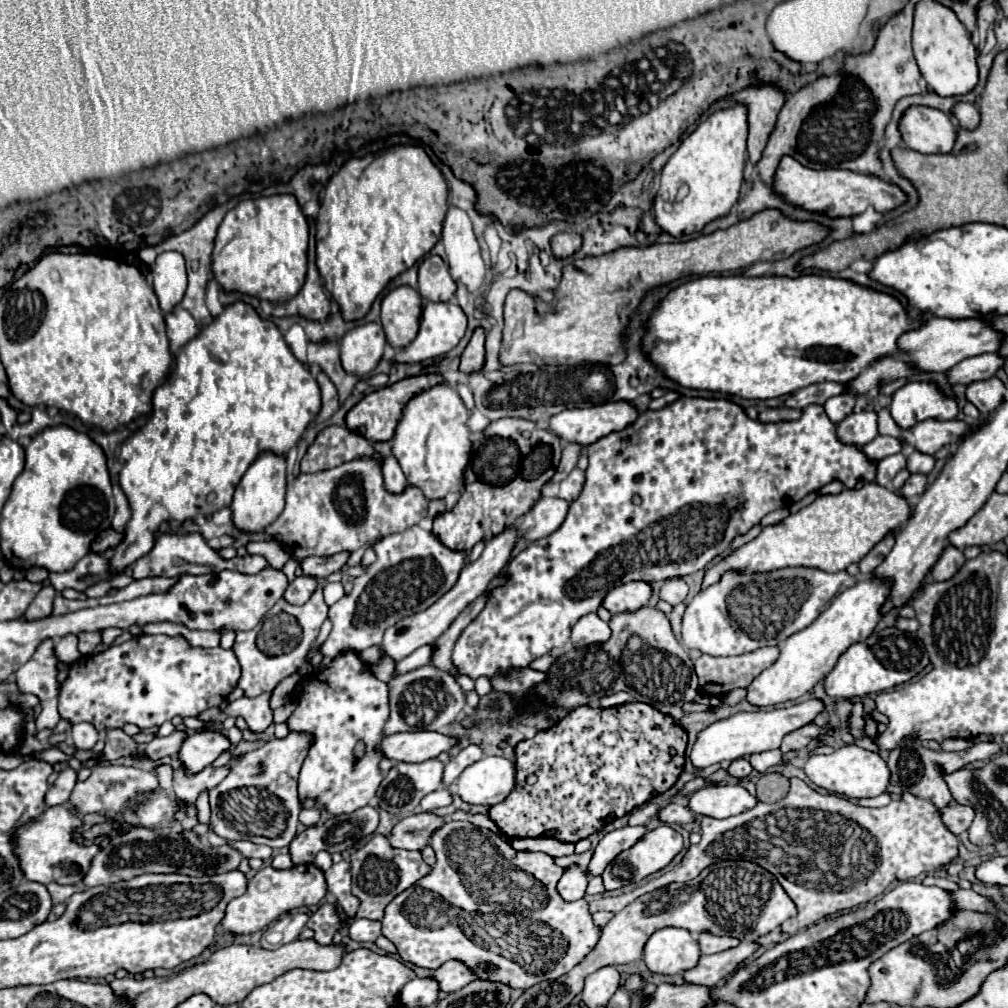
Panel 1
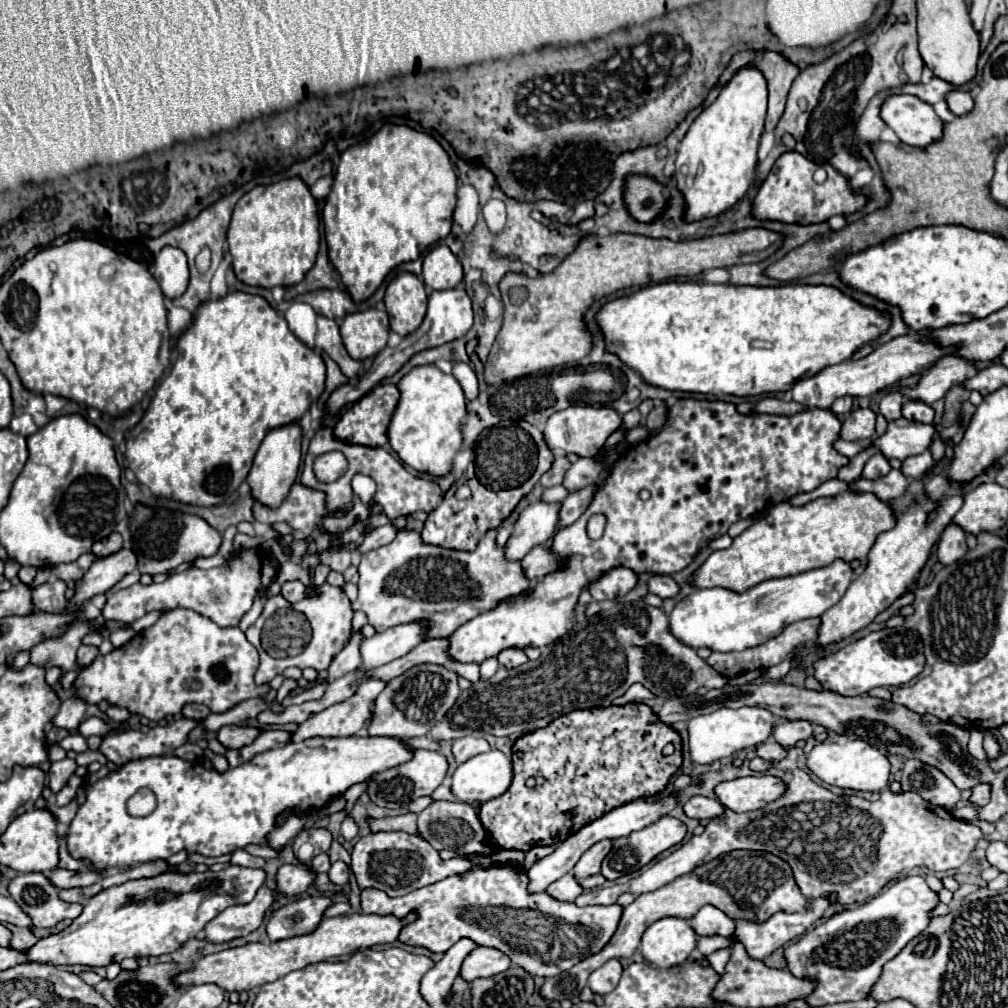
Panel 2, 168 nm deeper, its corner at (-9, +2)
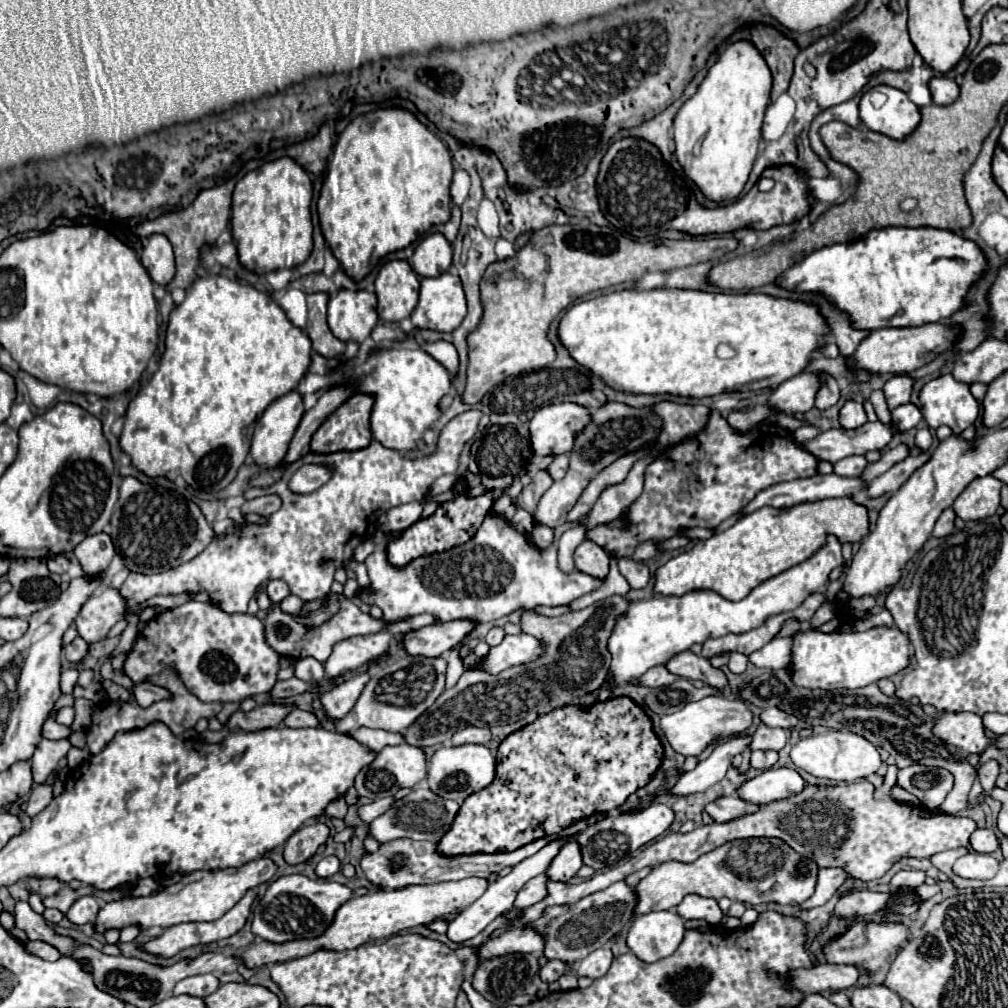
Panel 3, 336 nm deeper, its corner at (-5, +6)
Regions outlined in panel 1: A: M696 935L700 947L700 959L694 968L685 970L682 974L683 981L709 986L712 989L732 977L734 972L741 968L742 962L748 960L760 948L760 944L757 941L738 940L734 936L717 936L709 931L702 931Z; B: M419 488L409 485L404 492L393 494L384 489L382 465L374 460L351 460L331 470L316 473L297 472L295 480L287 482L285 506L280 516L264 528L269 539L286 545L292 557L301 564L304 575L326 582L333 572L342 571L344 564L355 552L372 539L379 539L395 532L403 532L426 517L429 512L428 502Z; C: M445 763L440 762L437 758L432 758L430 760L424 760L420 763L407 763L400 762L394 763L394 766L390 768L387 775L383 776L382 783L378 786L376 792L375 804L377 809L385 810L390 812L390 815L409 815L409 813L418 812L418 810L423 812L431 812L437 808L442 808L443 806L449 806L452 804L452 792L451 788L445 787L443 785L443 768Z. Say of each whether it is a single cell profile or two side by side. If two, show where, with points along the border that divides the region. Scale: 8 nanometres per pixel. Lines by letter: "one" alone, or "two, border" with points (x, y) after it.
A: two, border (741, 941), (725, 950), (701, 954)
B: two, border (350, 552), (345, 550), (332, 555), (310, 555), (299, 561)
C: two, border (442, 785), (430, 791), (419, 802), (419, 809)

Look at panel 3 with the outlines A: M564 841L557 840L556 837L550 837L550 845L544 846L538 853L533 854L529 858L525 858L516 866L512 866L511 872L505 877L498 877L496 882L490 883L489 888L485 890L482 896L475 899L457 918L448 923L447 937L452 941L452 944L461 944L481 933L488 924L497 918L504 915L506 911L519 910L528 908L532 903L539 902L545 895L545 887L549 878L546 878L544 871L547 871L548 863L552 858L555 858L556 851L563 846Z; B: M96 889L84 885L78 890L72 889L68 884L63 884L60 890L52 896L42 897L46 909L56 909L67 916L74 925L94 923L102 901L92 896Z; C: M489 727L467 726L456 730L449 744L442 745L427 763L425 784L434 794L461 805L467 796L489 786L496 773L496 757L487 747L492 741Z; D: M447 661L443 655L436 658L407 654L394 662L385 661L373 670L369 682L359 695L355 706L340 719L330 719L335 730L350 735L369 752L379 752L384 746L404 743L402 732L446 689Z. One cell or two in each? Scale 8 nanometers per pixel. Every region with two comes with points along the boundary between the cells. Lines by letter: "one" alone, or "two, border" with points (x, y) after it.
A: two, border (543, 874), (538, 873), (531, 877), (519, 888), (508, 907), (509, 910)
B: two, border (91, 895), (81, 895), (66, 911), (66, 914)
C: two, border (449, 744), (479, 743), (486, 746)
D: two, border (401, 733), (375, 727), (360, 726), (349, 734)

